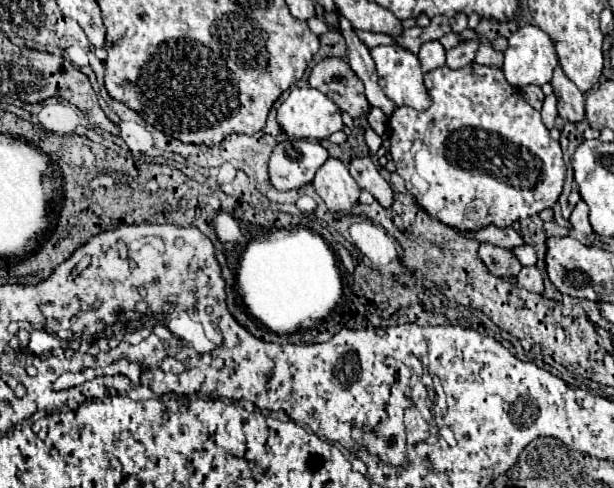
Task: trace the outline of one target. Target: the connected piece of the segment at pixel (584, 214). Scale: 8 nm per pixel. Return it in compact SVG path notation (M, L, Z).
M583 200L573 208L573 214L571 214L569 222L571 222L573 230L577 230L577 232L581 232L585 236L595 234L595 230L591 228L591 222L589 222L589 206Z

